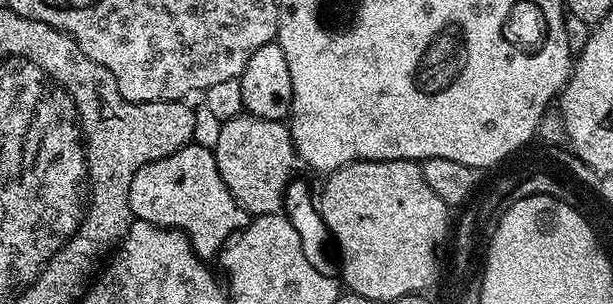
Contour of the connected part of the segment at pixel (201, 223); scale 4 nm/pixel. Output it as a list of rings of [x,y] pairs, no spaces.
[[[199,143],[183,145],[178,151],[143,165],[130,183],[128,206],[135,220],[154,223],[167,229],[178,229],[181,233],[185,233],[192,250],[201,259],[209,259],[208,257],[214,256],[216,252],[217,256],[229,244],[230,238],[246,228],[250,220],[249,213],[236,202],[234,195],[230,195],[226,183],[222,183],[215,152],[209,146],[207,149]]]

